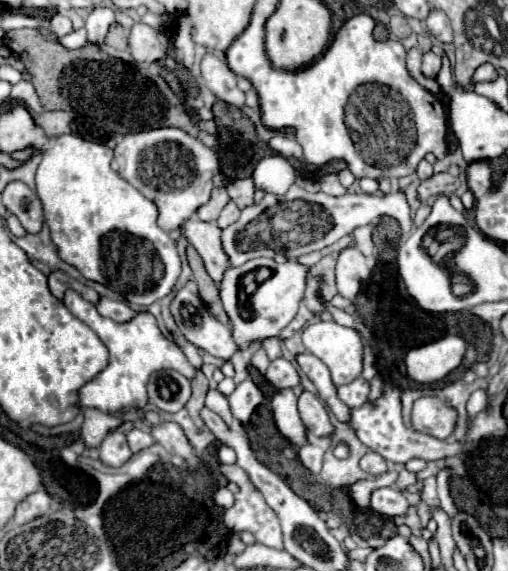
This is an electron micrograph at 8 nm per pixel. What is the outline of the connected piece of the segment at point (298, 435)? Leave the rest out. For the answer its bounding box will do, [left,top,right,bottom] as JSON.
[272,389,308,447]

